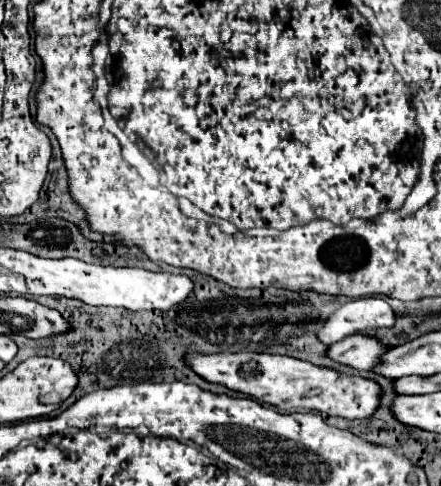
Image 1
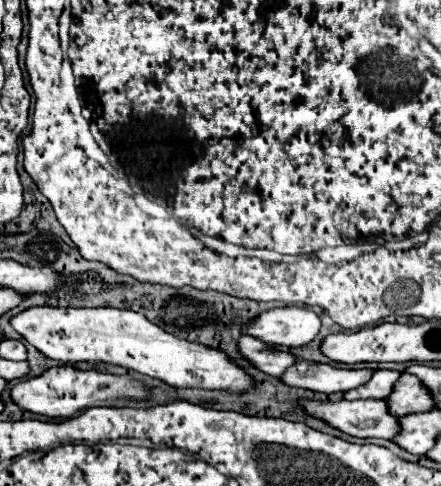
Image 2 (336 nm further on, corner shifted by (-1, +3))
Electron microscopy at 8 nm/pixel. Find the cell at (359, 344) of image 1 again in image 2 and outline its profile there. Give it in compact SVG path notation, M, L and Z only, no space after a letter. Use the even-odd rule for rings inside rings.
M252 336L238 338L238 352L254 368L258 368L260 372L266 372L270 376L280 376L284 372L284 368L288 368L292 362L296 362L296 358L290 352L282 352L278 348L262 344L260 340L254 340Z

